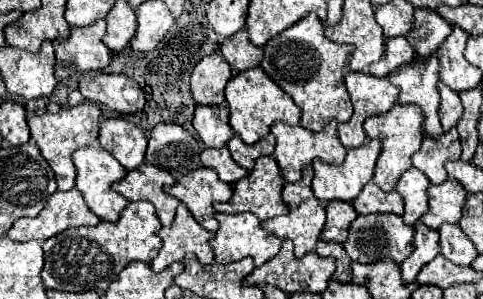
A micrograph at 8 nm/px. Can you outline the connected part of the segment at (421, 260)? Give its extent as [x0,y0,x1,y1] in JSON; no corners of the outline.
[400,221,440,283]

